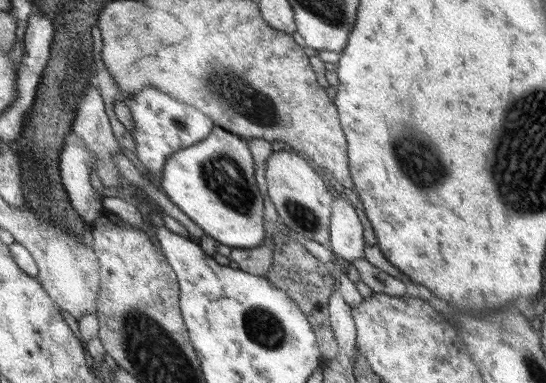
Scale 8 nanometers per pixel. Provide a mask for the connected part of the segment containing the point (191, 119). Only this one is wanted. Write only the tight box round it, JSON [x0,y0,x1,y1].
[124,86,215,172]

